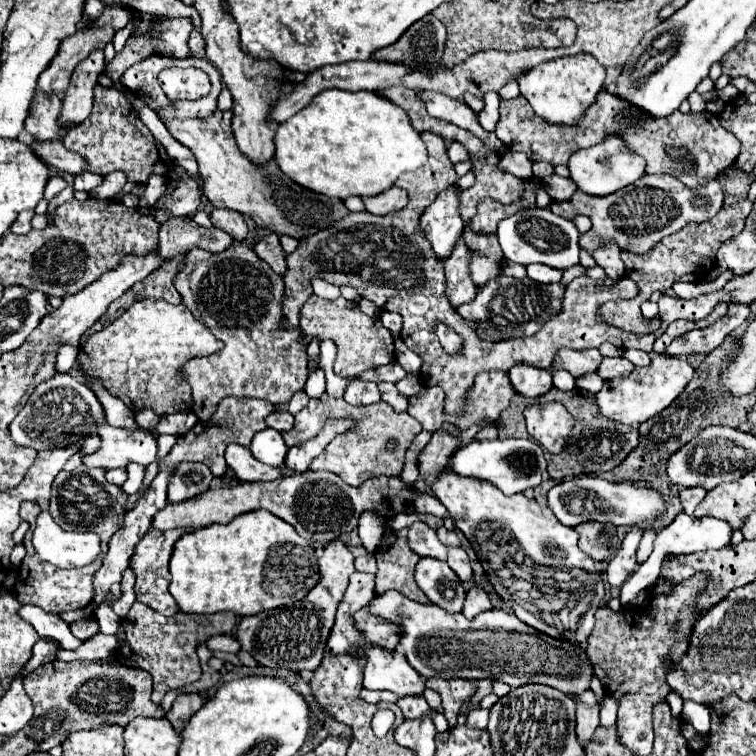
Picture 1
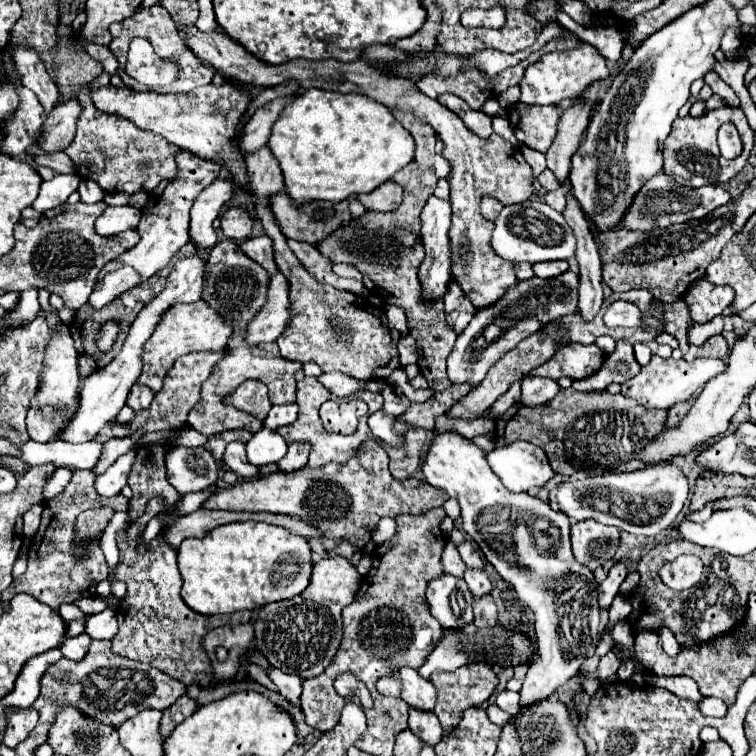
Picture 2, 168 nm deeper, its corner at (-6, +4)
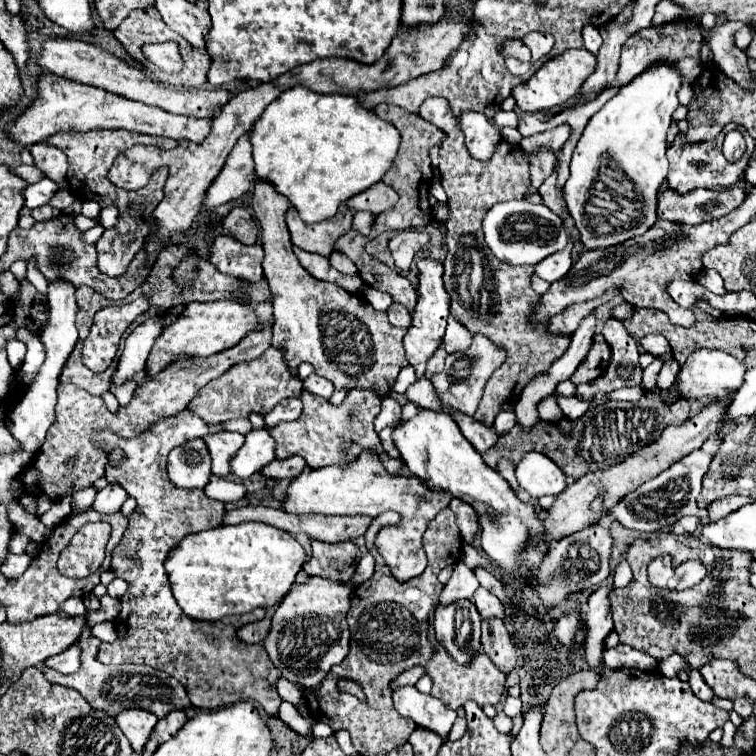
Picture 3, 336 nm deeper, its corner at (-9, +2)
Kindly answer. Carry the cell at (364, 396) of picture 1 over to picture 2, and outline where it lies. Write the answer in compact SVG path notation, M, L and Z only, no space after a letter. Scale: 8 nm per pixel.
M324 373L318 379L326 389L330 389L336 397L348 397L356 391L366 391L368 379L356 379L356 377L346 377L344 373Z

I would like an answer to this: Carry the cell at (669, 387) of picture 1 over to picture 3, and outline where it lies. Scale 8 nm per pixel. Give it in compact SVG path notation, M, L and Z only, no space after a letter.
M701 349L701 351L693 351L693 355L689 355L687 363L683 365L675 387L677 391L683 393L685 399L717 399L717 397L725 397L727 393L733 393L741 387L743 383L743 373L745 373L747 365L739 359L735 359L733 355L725 353L725 351L713 351L713 349Z

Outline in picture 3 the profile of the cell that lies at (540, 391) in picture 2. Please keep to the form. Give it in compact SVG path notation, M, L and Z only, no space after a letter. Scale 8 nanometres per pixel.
M553 395L547 397L547 399L543 399L543 401L539 403L537 411L539 411L539 415L541 415L543 421L559 421L559 419L563 419L563 411L557 407Z

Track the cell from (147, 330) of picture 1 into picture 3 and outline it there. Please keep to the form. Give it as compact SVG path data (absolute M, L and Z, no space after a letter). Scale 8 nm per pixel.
M213 301L213 303L189 303L177 321L165 329L149 353L145 373L155 375L165 369L173 357L191 355L191 357L209 357L229 347L235 347L245 335L261 329L261 321L253 305L243 305L237 301Z

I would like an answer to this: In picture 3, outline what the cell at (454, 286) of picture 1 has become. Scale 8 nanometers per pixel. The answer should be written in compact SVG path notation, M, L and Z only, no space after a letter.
M449 317L449 325L447 325L447 333L443 337L443 345L447 353L461 353L471 345L473 335L453 317Z

